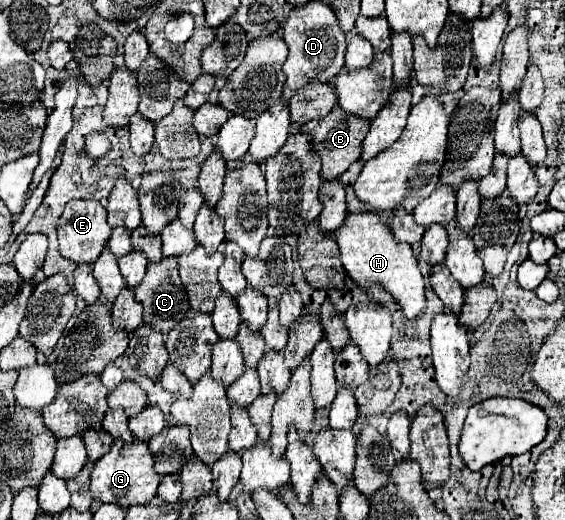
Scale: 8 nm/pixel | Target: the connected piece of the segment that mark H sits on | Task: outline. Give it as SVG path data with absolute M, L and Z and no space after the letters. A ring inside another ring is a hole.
M366 212L366 214L348 214L346 222L336 230L336 242L340 246L340 256L344 270L348 276L362 288L368 290L372 286L384 288L404 318L414 320L426 308L426 288L424 278L418 270L416 256L412 254L410 244L398 244L386 224L382 224L380 216Z

